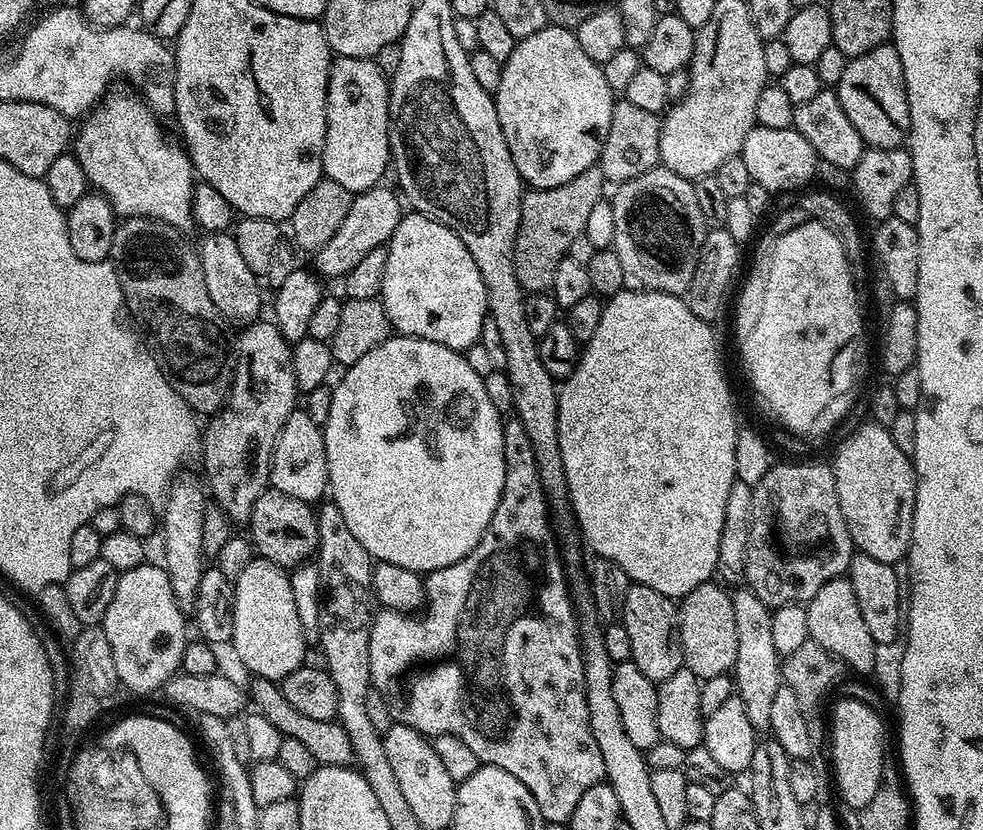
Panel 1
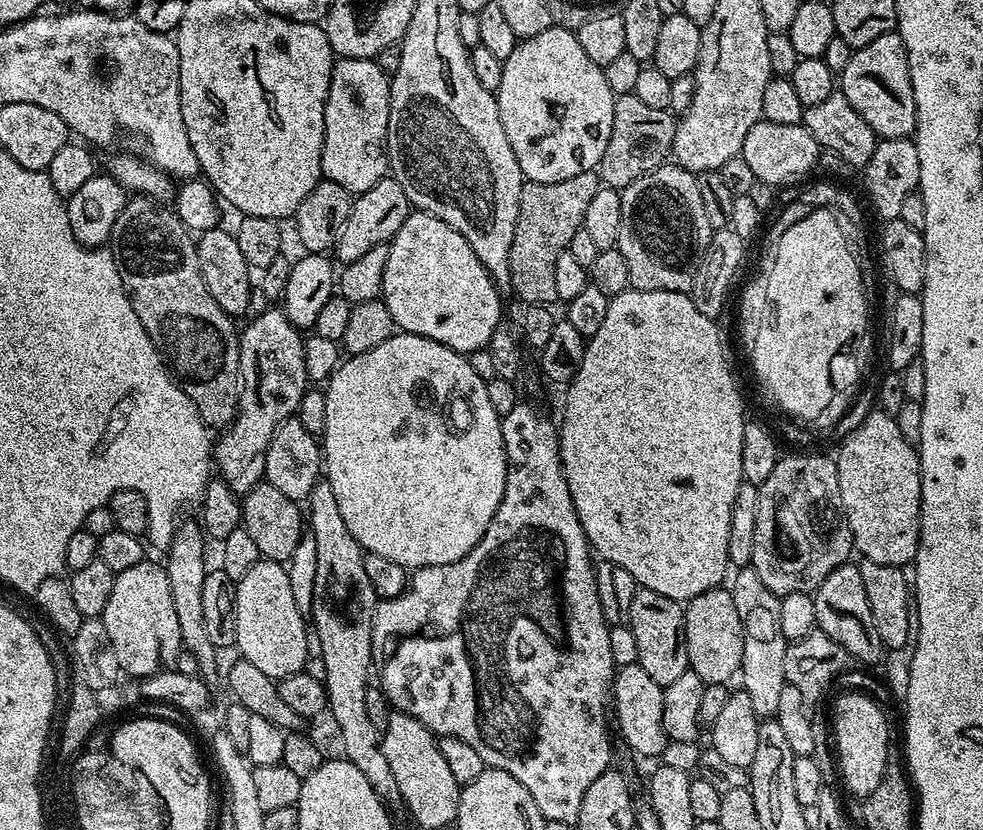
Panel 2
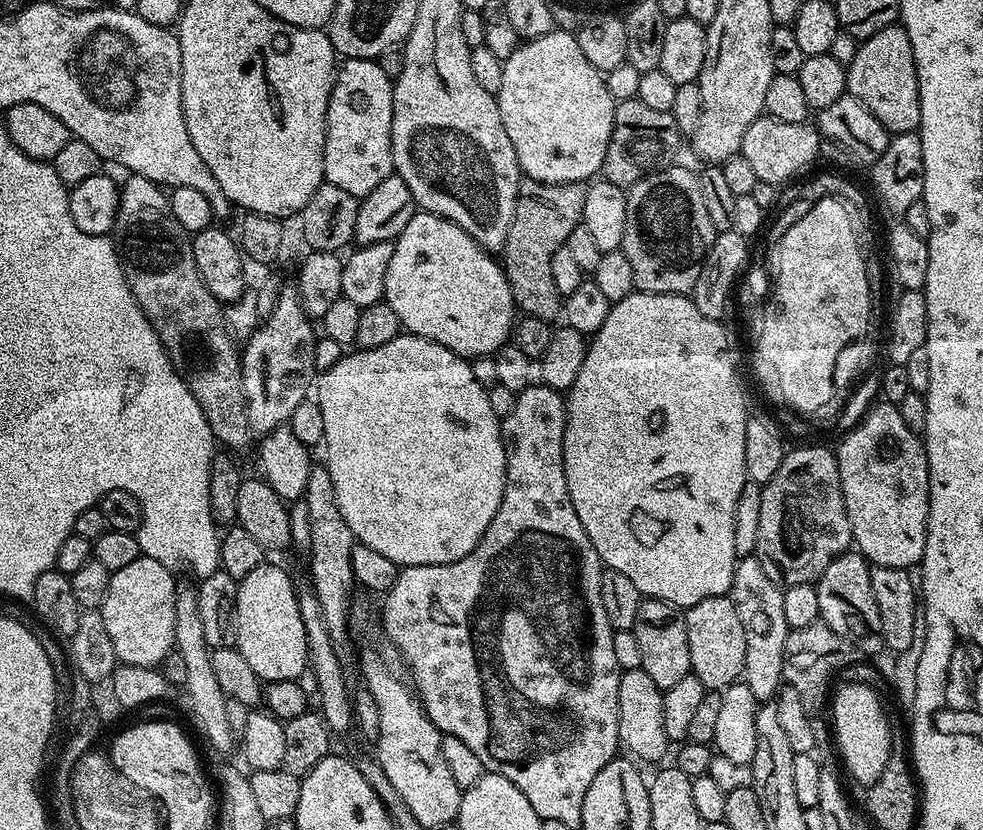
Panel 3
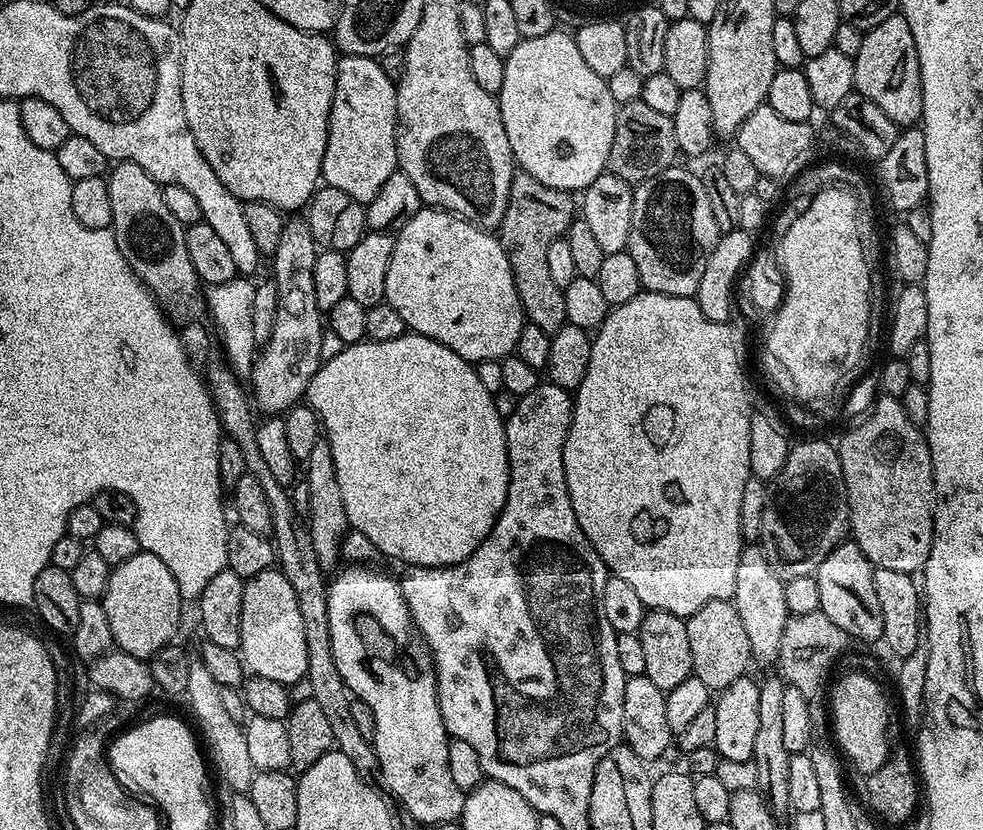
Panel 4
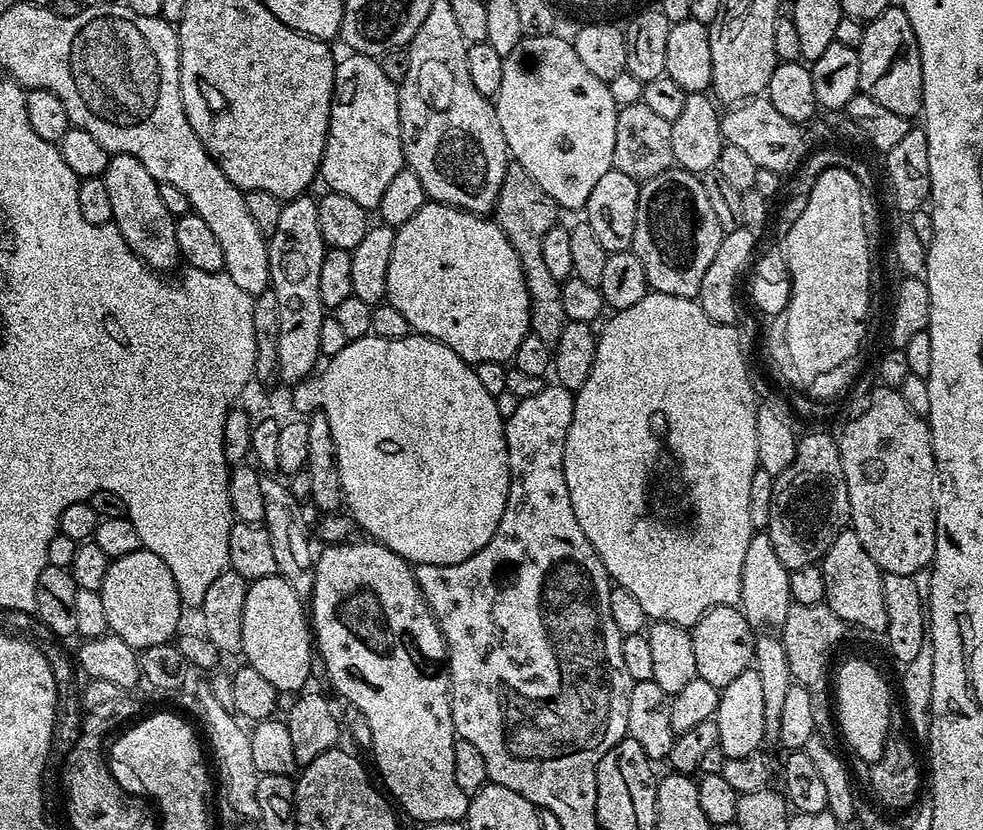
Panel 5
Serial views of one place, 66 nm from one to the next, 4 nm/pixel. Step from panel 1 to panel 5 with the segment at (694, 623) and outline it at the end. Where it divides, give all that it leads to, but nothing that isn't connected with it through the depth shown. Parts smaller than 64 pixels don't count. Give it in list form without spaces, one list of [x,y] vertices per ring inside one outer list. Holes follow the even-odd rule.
[[[737,605],[714,606],[706,610],[700,621],[692,625],[690,633],[697,666],[696,675],[702,682],[710,682],[710,686],[722,689],[730,686],[738,674],[753,667],[757,633],[752,624],[746,622]]]

